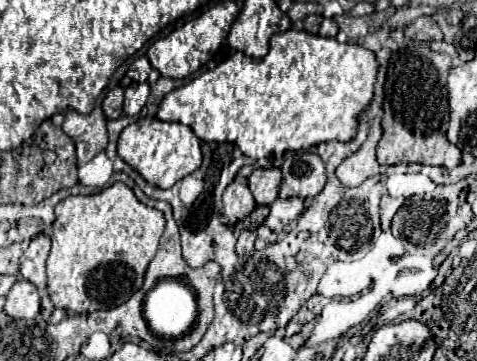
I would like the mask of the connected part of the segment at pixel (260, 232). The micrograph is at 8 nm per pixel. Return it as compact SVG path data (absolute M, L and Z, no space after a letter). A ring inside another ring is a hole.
M261 224L259 228L257 228L257 240L255 240L255 250L263 250L265 246L269 246L269 240L271 240L271 230L265 226L265 224Z

